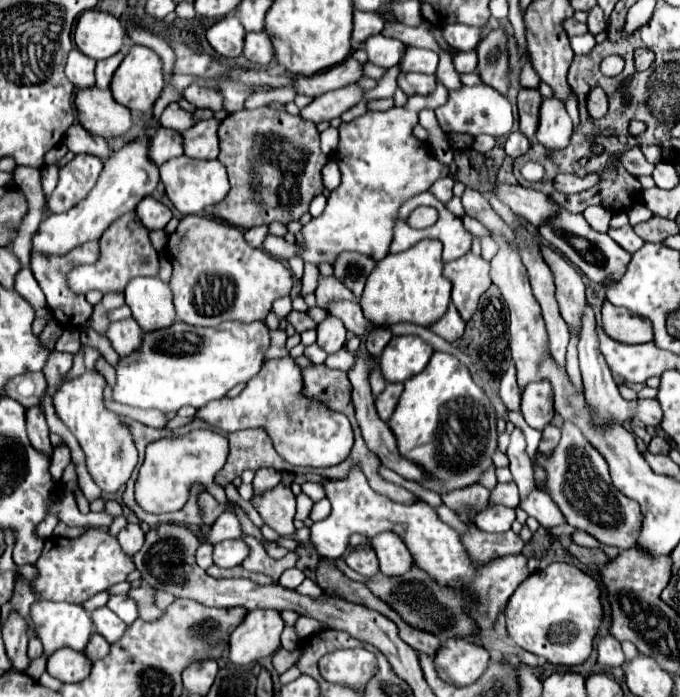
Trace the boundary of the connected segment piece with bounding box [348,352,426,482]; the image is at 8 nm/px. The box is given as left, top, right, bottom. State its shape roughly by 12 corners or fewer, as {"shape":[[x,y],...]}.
{"shape":[[364,352],[348,372],[356,420],[368,448],[406,480],[424,470],[400,456],[396,438],[376,414],[368,374],[376,368]]}

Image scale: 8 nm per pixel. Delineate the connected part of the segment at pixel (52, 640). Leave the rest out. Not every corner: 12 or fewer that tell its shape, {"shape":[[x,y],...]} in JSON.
{"shape":[[36,602],[32,624],[44,646],[28,674],[62,646],[84,650],[94,630],[80,604]]}

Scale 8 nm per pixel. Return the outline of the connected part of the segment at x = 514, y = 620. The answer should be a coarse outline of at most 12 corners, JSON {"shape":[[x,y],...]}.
{"shape":[[572,564],[530,574],[508,636],[552,664],[590,656],[600,584]]}

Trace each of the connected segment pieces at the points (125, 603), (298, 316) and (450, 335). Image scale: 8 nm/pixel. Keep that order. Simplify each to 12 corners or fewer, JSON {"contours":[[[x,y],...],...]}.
{"contours":[[[110,596],[106,604],[122,622],[138,618],[136,602],[128,596]],[[306,312],[288,314],[298,334],[318,326]],[[454,304],[430,330],[446,342],[464,334],[464,320]]]}

